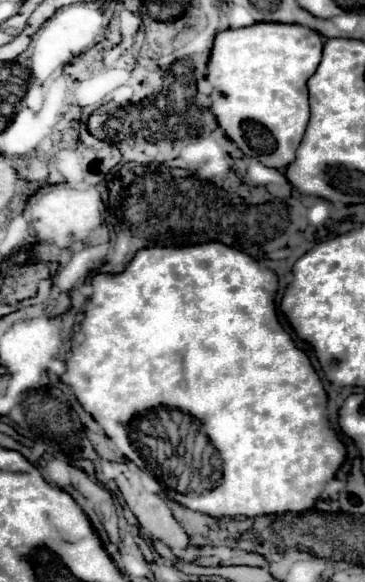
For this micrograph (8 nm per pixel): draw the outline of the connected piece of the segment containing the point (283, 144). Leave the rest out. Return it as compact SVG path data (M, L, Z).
M259 22L239 30L223 30L215 36L213 52L207 66L207 80L213 86L211 110L227 136L251 158L257 158L269 168L285 170L293 162L297 146L309 122L309 92L307 80L315 74L323 54L323 38L305 26Z

